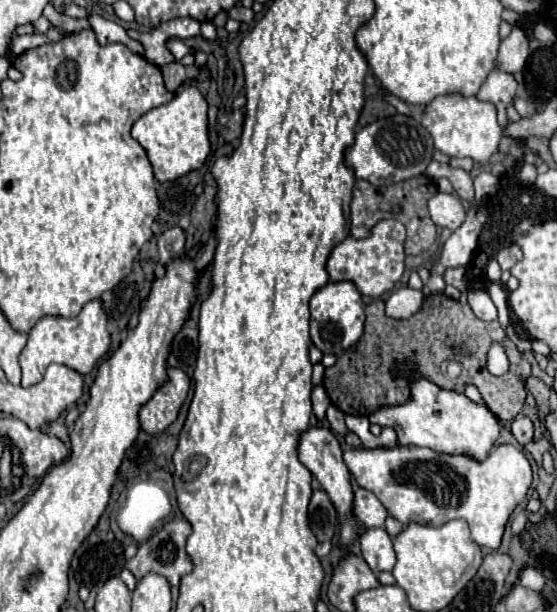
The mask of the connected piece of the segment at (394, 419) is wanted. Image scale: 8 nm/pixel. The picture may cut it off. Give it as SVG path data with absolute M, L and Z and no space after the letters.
M394 363L390 371L392 377L408 381L410 399L402 405L380 407L370 415L370 423L392 427L400 445L430 447L440 453L468 453L476 459L484 459L488 455L494 441L498 439L500 423L484 403L474 403L464 393L442 389L424 375L416 375L418 369L414 363Z

